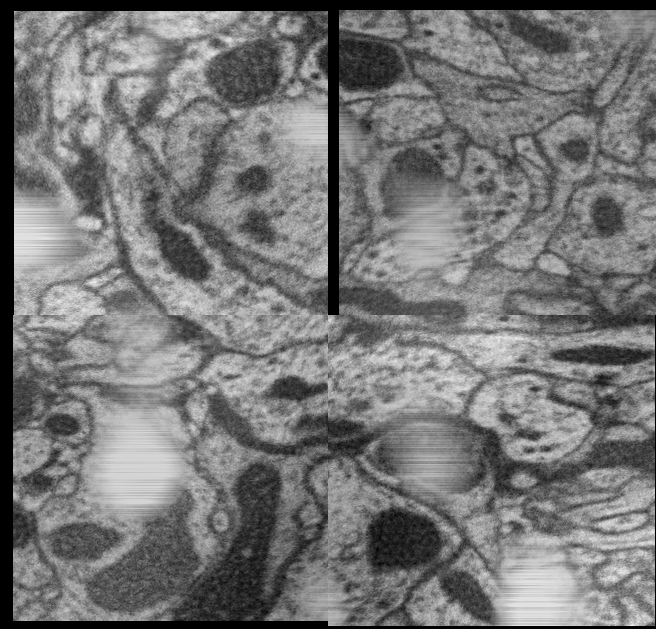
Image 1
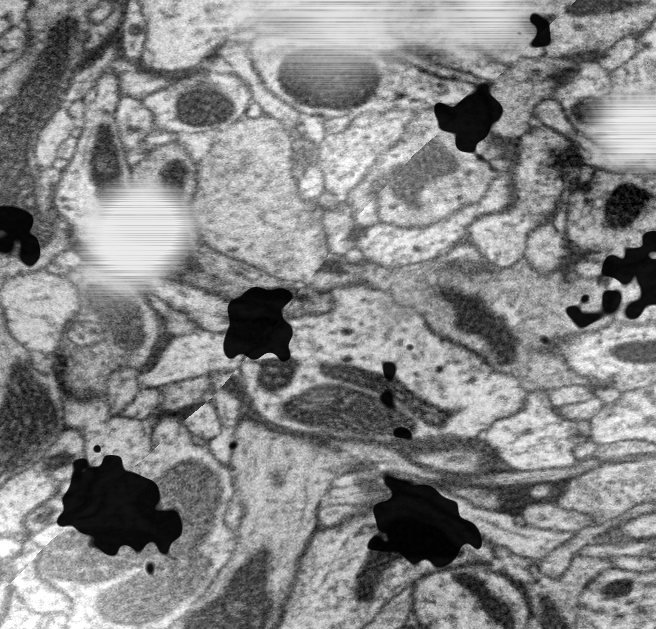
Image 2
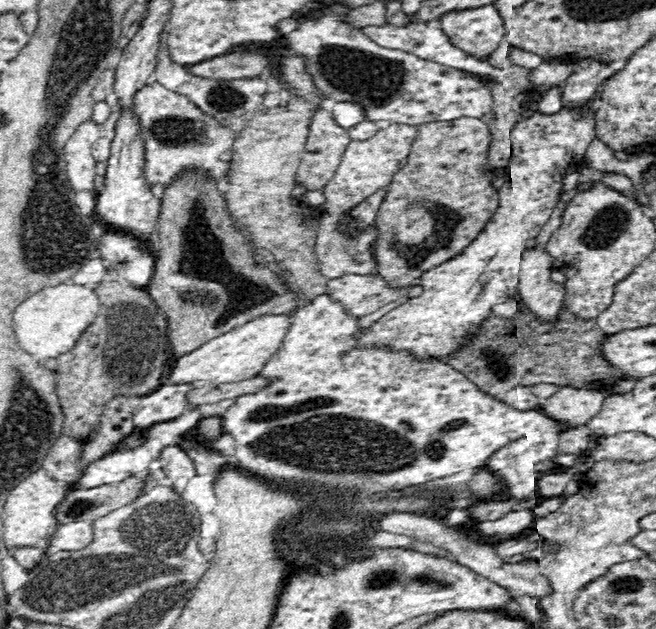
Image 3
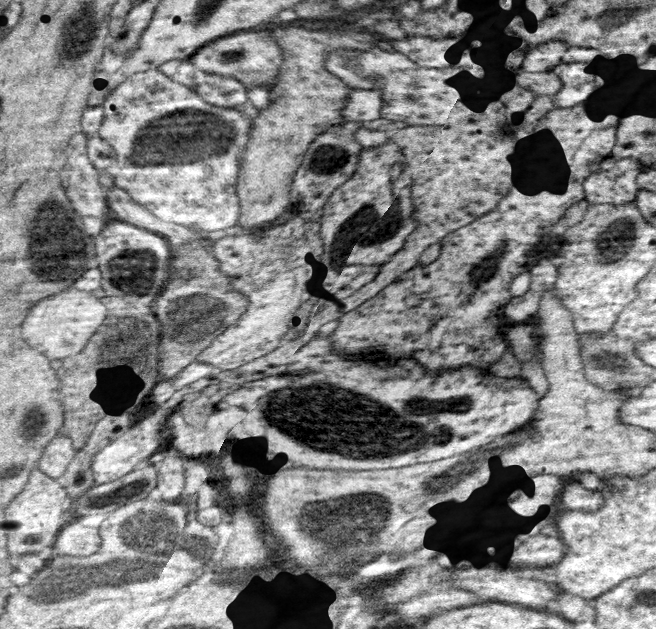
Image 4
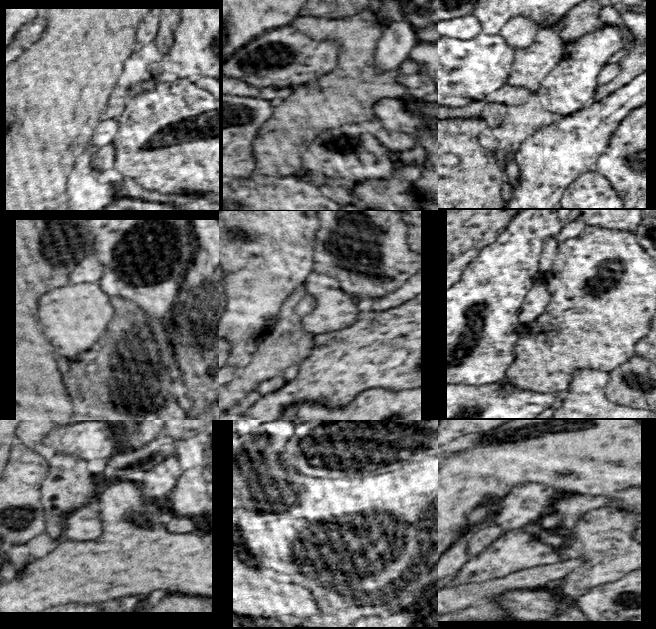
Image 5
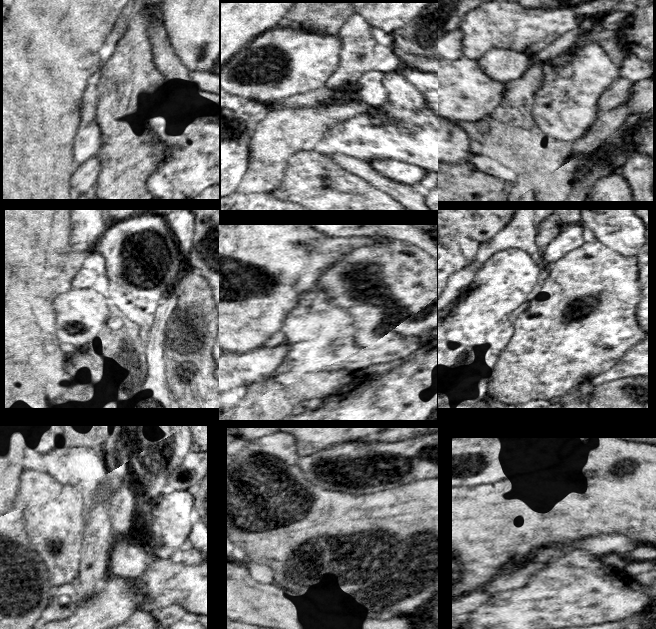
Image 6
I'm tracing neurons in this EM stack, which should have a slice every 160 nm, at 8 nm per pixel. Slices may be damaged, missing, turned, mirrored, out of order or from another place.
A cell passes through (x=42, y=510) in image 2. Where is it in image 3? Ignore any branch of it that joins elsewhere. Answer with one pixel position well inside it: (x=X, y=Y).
(x=80, y=505)

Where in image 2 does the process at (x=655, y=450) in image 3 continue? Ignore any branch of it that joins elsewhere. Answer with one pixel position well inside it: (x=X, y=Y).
(x=621, y=451)

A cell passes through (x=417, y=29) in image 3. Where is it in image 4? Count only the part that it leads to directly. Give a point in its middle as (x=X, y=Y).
(x=427, y=52)

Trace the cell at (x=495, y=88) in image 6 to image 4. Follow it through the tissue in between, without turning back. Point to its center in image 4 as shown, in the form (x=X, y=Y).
(x=415, y=96)

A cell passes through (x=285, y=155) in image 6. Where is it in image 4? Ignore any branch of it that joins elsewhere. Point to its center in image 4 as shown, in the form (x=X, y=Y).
(x=312, y=99)

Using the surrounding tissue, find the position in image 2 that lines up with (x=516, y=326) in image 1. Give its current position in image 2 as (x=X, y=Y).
(x=536, y=322)

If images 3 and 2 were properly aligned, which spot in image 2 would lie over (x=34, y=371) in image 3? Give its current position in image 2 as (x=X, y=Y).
(x=34, y=366)

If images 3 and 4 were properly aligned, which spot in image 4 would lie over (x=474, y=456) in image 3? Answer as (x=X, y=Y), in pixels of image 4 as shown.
(x=476, y=432)

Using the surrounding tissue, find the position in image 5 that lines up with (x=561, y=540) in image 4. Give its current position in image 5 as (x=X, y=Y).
(x=534, y=542)

